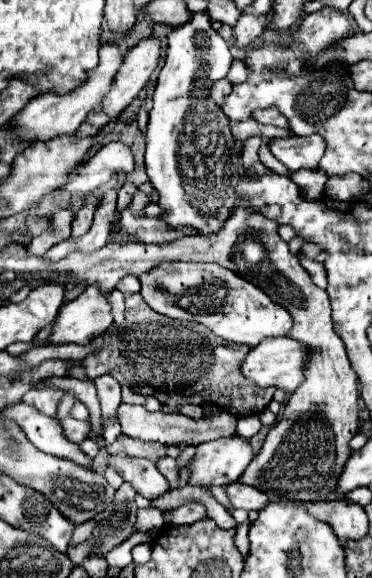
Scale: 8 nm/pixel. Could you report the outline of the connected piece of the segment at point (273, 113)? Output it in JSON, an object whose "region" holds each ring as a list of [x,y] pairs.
{"region":[[[265,108],[265,110],[259,110],[259,112],[253,112],[251,118],[259,120],[261,124],[273,124],[273,126],[279,126],[279,128],[289,128],[289,122],[283,114],[277,112],[277,108]]]}

